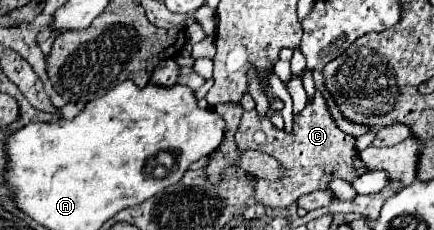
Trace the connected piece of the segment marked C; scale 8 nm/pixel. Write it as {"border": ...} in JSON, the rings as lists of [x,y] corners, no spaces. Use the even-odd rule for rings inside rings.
{"border":[[[318,89],[314,97],[306,103],[306,107],[294,115],[292,131],[278,129],[266,115],[260,115],[256,109],[244,113],[236,131],[236,145],[240,151],[264,151],[272,157],[278,157],[286,165],[286,177],[274,183],[264,179],[252,179],[252,175],[246,175],[252,181],[254,199],[264,207],[286,209],[302,195],[308,195],[318,189],[328,189],[332,179],[354,181],[358,179],[358,175],[370,171],[360,159],[360,153],[356,149],[356,137],[346,135],[342,129],[338,129],[336,121],[330,115],[326,99]]]}

